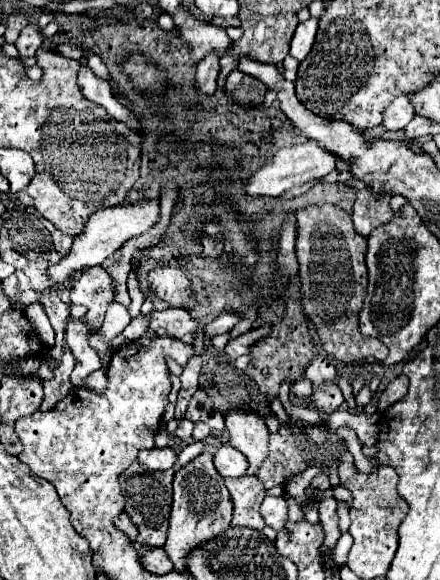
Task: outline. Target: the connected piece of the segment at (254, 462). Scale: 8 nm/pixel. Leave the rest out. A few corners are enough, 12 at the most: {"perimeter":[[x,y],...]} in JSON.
{"perimeter":[[249,408],[225,412],[229,444],[255,476],[267,456],[265,420]]}

